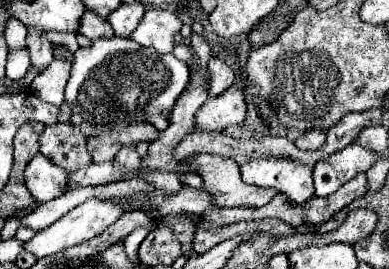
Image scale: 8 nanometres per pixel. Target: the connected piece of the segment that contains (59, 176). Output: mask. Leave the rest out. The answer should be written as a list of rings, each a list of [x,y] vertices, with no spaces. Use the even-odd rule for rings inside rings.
[[[41,153],[35,155],[25,169],[25,185],[39,203],[61,197],[69,189],[67,183],[69,173],[47,161]]]

